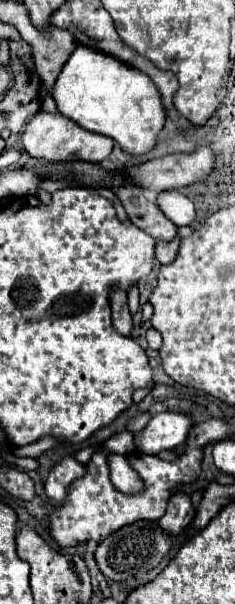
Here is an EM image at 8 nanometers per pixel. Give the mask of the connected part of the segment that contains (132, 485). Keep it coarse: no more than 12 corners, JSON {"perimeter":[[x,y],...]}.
{"perimeter":[[109,455],[111,481],[121,493],[139,493],[143,483],[123,455]]}

